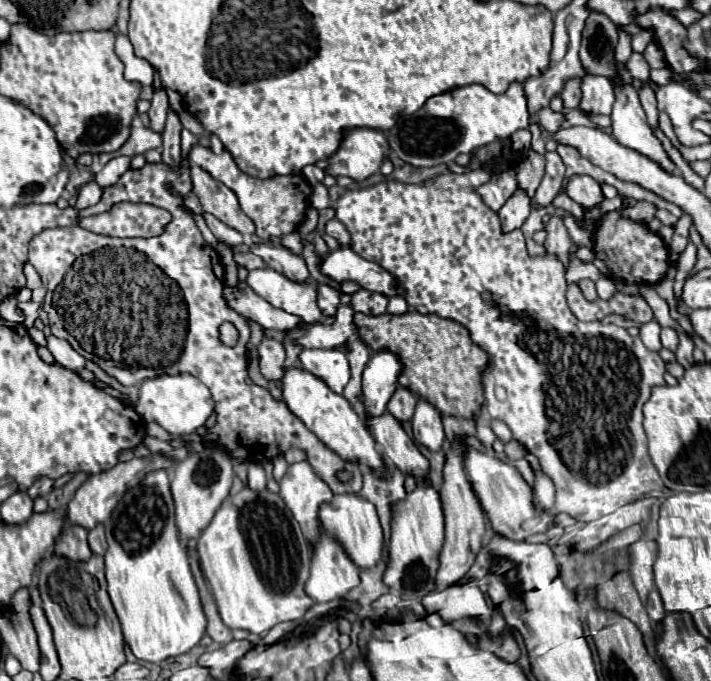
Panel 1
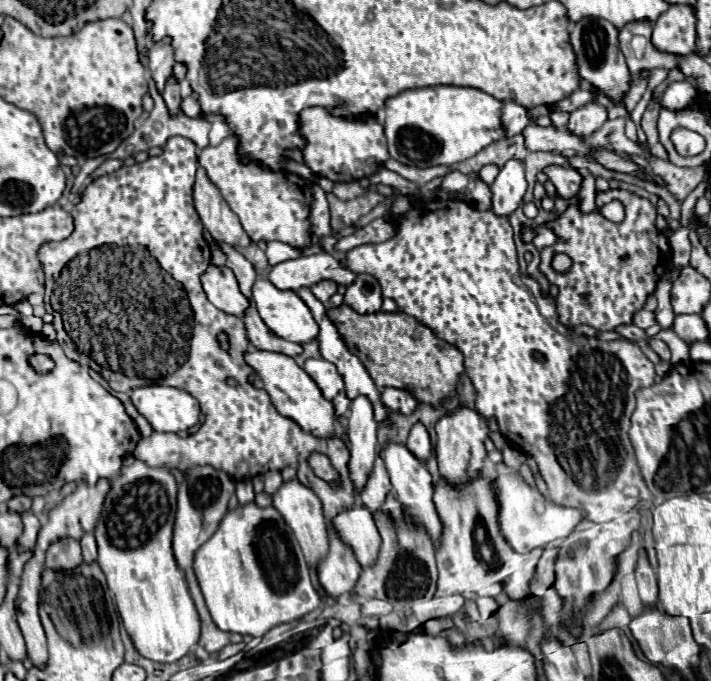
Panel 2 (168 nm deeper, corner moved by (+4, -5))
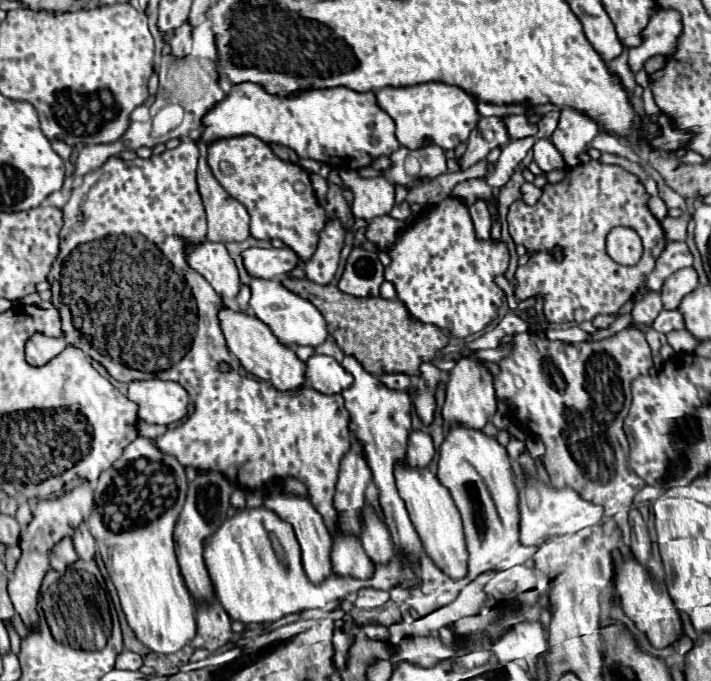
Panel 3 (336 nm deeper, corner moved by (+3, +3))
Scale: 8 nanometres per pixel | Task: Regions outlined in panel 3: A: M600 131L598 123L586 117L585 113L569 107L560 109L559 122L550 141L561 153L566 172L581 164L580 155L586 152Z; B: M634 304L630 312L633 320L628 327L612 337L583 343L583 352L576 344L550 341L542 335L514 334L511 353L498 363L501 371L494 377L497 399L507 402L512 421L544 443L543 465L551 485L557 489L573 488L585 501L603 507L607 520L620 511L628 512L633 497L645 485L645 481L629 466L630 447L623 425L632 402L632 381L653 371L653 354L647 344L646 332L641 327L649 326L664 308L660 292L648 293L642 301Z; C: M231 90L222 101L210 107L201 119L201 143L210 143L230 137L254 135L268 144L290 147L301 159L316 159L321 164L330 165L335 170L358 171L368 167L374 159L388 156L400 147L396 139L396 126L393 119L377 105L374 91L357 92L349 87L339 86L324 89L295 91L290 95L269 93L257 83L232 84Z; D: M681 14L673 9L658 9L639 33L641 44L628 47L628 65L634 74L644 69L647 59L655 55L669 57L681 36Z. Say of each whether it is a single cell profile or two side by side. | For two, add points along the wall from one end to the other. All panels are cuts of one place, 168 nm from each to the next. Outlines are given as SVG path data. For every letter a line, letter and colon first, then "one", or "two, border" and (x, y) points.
A: one
B: one
C: one
D: one

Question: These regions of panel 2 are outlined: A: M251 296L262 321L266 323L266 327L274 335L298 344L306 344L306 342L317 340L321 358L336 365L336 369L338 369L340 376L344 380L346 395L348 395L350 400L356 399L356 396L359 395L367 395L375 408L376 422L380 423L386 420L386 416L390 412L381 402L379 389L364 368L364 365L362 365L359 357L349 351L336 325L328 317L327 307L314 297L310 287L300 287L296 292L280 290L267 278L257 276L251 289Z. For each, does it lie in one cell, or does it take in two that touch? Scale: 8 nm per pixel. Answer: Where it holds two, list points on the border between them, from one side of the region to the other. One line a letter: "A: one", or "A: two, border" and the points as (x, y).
A: two, border (296, 292), (297, 296), (311, 312), (318, 326), (317, 339)

